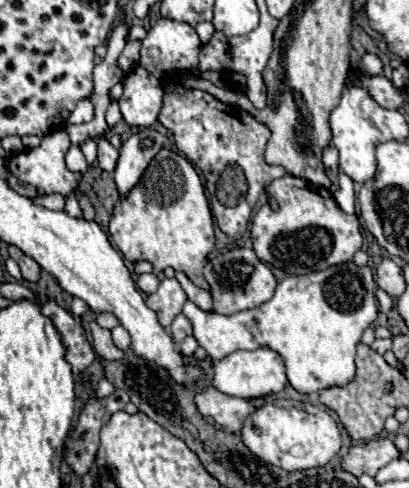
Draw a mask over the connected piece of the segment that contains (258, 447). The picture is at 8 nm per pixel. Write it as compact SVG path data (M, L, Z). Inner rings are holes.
M273 400L259 406L243 422L239 436L251 454L287 472L321 468L341 448L341 432L337 420L327 410L299 400Z

